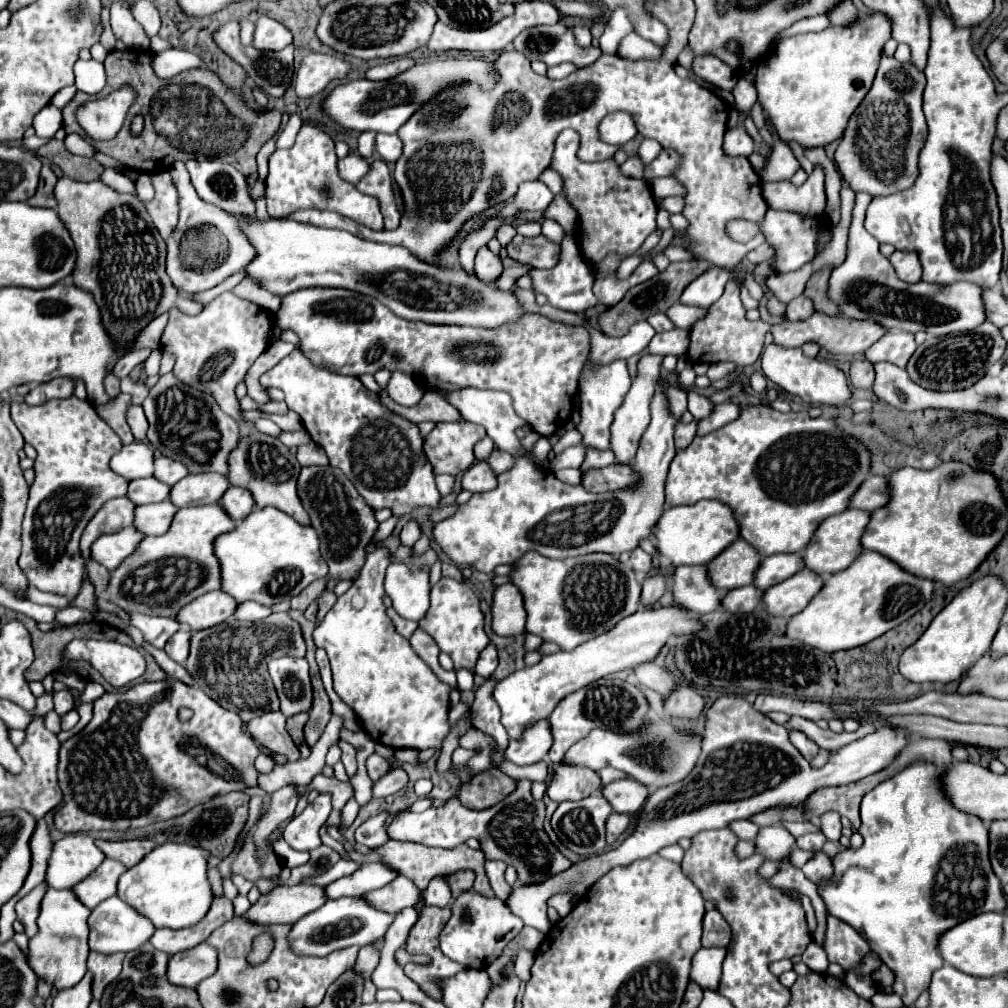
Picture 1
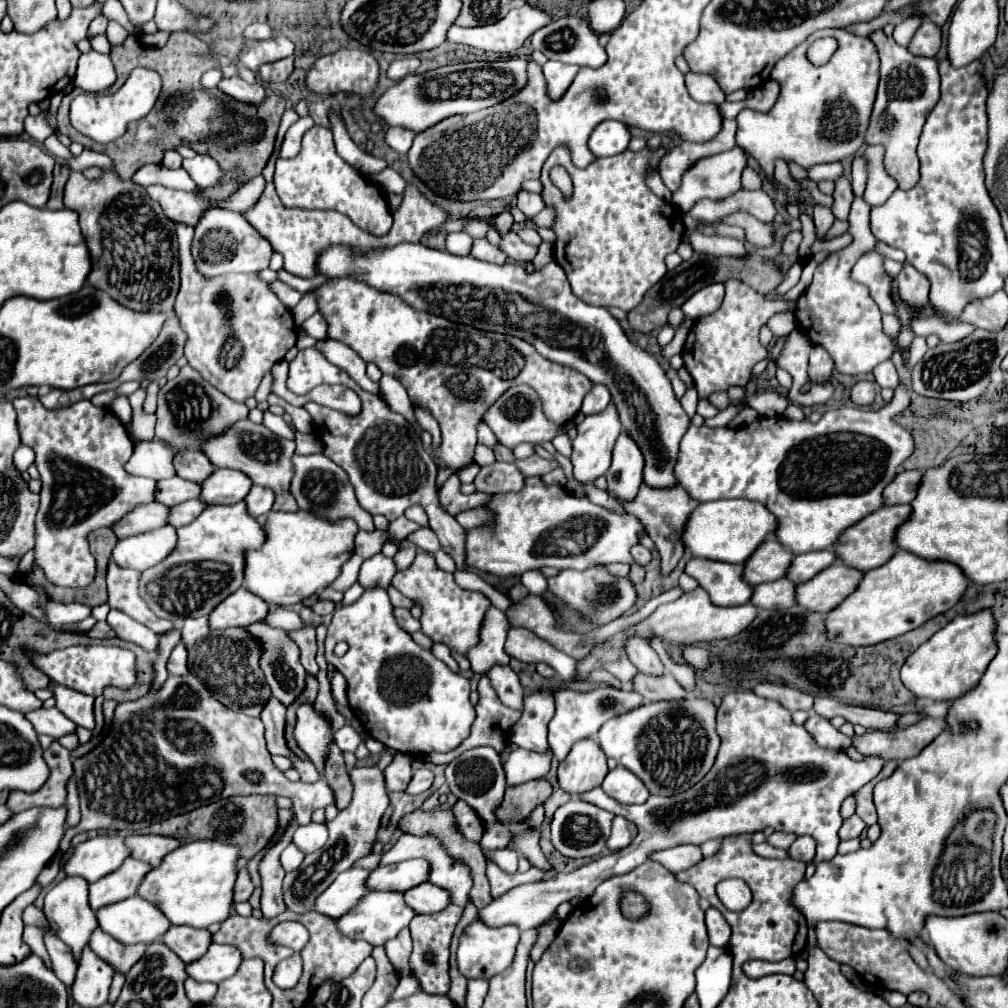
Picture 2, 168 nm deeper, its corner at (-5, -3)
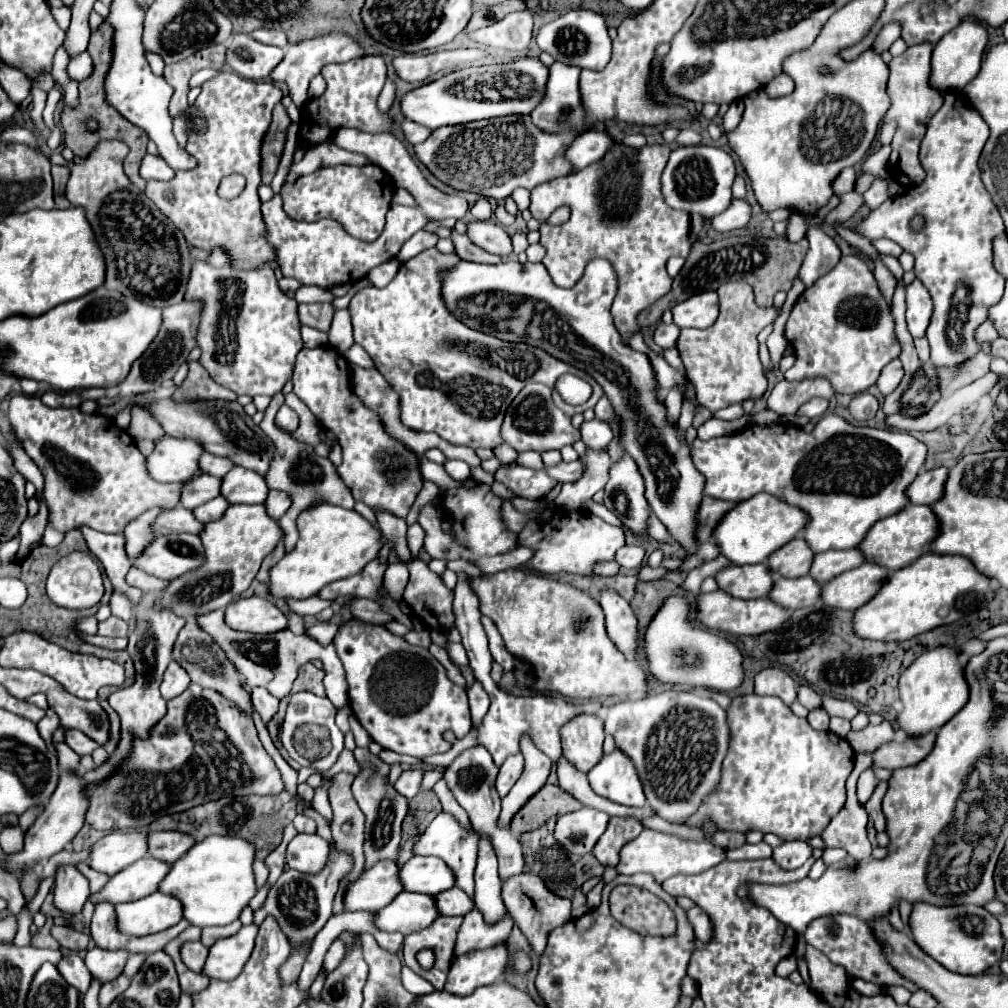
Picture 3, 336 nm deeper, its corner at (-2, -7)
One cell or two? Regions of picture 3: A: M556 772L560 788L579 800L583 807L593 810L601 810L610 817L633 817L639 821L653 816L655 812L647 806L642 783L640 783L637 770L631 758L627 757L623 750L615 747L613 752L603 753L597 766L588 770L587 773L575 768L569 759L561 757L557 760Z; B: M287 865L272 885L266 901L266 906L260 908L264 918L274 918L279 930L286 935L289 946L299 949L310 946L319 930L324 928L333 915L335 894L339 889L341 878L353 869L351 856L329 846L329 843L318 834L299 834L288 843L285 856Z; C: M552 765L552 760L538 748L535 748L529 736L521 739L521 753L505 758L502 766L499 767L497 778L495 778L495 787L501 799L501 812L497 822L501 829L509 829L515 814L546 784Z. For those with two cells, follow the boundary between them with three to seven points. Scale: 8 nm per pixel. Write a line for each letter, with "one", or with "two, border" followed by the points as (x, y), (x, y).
A: two, border (586, 773), (585, 776), (590, 787), (602, 797), (622, 805), (634, 807), (646, 805)
B: two, border (332, 848), (325, 865), (317, 873), (309, 874), (298, 869), (286, 868)
C: two, border (521, 753), (524, 758), (523, 769), (507, 793), (500, 798)

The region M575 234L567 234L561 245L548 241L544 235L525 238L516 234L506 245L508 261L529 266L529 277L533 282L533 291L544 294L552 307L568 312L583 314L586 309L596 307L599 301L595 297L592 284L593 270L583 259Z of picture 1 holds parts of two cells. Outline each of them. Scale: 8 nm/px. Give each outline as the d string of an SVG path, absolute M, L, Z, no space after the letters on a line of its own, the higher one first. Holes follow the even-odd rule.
M516 234L506 245L508 261L531 268L552 269L561 255L561 245L548 241L544 235L525 238Z
M567 234L561 243L561 255L558 263L552 269L540 270L531 268L529 277L533 282L533 291L544 294L547 303L552 307L568 312L583 314L586 309L596 307L599 301L595 297L592 284L594 282L593 270L589 263L583 259L575 234Z

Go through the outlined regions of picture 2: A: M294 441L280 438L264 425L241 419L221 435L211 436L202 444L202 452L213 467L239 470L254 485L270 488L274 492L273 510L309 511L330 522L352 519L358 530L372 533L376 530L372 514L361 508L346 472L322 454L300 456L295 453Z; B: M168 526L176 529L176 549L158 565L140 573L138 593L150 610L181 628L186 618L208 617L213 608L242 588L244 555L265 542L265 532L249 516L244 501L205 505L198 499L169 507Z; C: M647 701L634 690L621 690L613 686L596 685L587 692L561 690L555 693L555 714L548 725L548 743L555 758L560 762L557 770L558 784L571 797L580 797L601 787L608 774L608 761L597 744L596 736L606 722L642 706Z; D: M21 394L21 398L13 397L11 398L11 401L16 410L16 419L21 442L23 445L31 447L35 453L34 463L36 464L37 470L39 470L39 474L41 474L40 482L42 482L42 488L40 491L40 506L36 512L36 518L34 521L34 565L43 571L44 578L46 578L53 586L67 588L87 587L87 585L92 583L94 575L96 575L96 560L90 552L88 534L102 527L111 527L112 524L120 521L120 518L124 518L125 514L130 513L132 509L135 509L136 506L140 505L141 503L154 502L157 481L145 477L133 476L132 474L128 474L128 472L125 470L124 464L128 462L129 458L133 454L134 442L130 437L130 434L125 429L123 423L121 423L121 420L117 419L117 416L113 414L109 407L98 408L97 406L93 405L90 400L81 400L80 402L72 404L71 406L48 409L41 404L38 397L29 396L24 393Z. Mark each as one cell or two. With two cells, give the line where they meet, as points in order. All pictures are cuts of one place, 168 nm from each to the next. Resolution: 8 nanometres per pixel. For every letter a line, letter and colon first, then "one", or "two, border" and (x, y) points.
A: two, border (294, 452), (291, 458), (293, 475), (289, 482), (289, 488), (299, 509)
B: two, border (206, 505), (191, 521), (176, 529)
C: two, border (595, 739), (587, 737), (577, 741), (560, 762)
D: one

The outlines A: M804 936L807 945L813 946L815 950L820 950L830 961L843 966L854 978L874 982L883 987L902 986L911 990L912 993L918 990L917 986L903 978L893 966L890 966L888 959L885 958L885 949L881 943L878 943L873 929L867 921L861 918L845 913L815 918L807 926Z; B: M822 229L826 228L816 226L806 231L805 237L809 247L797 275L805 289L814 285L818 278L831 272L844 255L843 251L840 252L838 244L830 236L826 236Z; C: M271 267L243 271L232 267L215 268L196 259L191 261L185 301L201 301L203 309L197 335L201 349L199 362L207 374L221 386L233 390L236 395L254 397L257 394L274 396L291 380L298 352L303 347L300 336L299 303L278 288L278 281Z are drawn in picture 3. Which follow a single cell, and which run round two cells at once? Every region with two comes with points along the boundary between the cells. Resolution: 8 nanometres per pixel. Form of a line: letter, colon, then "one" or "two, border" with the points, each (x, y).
A: one
B: one
C: one

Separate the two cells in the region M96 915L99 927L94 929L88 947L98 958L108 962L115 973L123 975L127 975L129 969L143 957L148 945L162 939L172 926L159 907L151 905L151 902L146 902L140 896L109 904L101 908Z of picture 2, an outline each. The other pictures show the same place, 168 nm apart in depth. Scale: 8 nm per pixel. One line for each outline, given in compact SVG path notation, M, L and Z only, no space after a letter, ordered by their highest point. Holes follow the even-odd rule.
M140 896L109 904L96 915L100 930L122 945L150 945L172 926L159 907Z
M98 927L94 929L88 947L98 958L108 962L115 973L127 975L129 969L143 957L148 944L122 945Z

